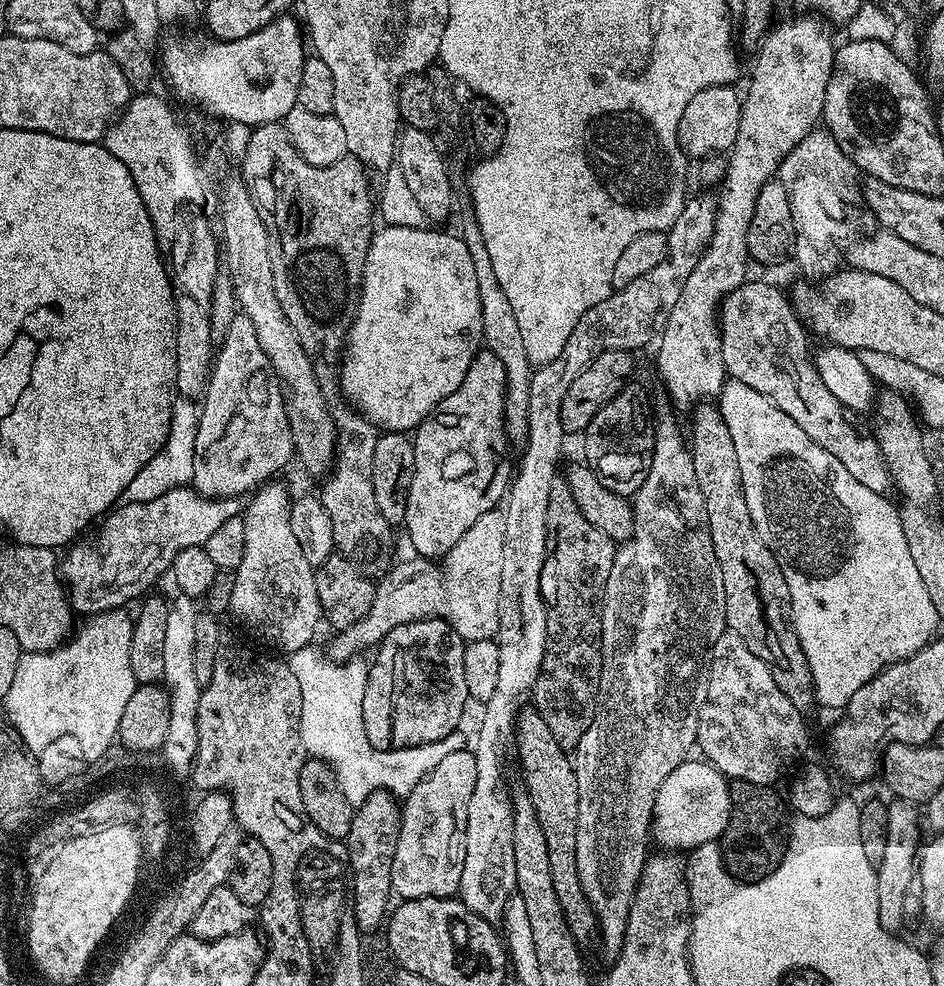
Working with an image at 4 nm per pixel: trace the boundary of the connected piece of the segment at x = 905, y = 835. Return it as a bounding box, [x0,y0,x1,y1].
[876,799,922,932]

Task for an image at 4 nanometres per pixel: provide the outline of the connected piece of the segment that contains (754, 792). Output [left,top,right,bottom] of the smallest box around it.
[718,780,788,880]

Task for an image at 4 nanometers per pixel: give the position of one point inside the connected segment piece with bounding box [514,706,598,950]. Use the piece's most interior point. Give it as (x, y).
(550, 781)

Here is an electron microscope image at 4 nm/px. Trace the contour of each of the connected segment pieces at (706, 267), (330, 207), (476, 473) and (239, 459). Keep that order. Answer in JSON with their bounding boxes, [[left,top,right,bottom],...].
[[655,15,837,409],[242,122,374,401],[402,350,514,558],[191,314,294,500]]

